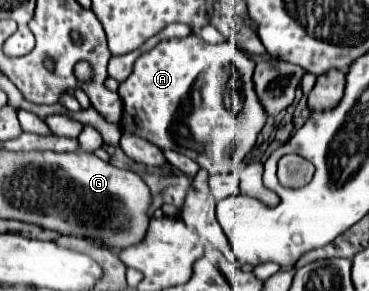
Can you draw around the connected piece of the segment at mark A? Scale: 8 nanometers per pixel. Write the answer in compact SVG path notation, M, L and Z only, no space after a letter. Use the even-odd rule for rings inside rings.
M186 36L182 40L160 42L148 54L142 54L134 64L134 72L128 80L124 80L118 88L124 100L124 116L122 116L122 132L132 132L158 148L178 150L188 158L194 158L208 174L222 174L222 172L238 172L242 160L256 144L256 136L266 122L266 112L262 110L252 84L254 62L248 54L244 54L234 42L222 44L206 44L200 36ZM240 78L240 112L232 112L226 106L226 90L230 88L230 80Z

